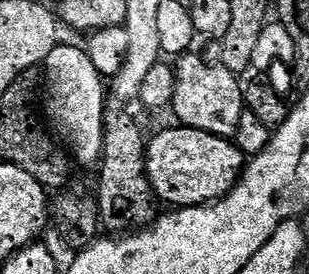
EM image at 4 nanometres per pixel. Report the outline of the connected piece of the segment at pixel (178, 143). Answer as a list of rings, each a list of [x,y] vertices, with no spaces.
[[[182,126],[167,128],[147,140],[147,177],[156,197],[167,206],[198,208],[213,204],[235,189],[245,171],[243,151],[228,137]]]

